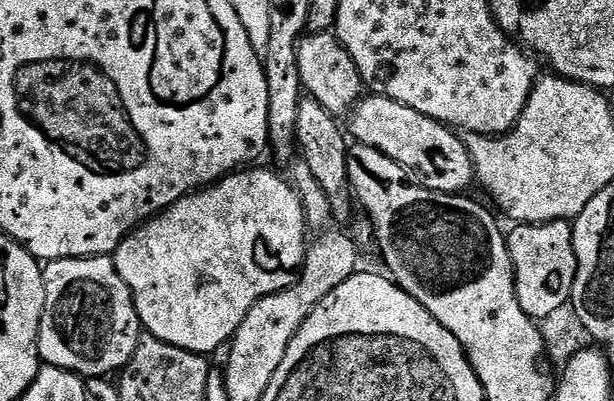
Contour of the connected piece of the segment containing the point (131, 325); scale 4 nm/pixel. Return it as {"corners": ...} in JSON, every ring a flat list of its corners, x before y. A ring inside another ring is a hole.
{"corners":[[61,258,45,263,44,312,38,333,38,357,45,365,71,370,83,379,117,375,126,369,138,347,144,327,128,284,116,272,114,259]]}

